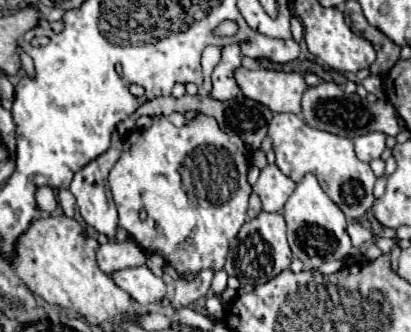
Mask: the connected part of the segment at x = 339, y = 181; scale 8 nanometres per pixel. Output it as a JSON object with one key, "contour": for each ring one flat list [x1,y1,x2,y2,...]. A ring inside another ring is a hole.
{"contour":[[293,113,275,115,269,125,269,137,273,139,273,151,277,157,275,165,285,175,289,175,293,181,301,181,307,173,313,173,321,181,333,203,337,203,339,209,345,213,347,219,357,221,365,217,365,213,371,209,375,201,373,185,377,177,373,175,369,163,359,161,355,157,351,139,313,129,299,115]]}

